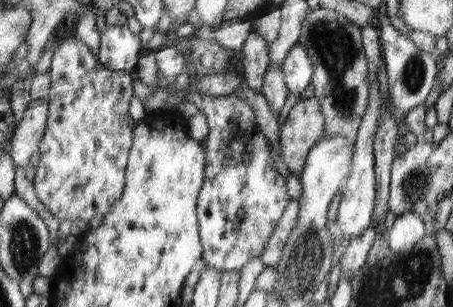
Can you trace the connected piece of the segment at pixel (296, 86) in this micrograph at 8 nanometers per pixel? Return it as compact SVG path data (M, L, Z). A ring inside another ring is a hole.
M297 43L290 49L288 56L281 64L289 94L301 95L308 85L311 84L313 77L313 64L306 52L306 47Z

